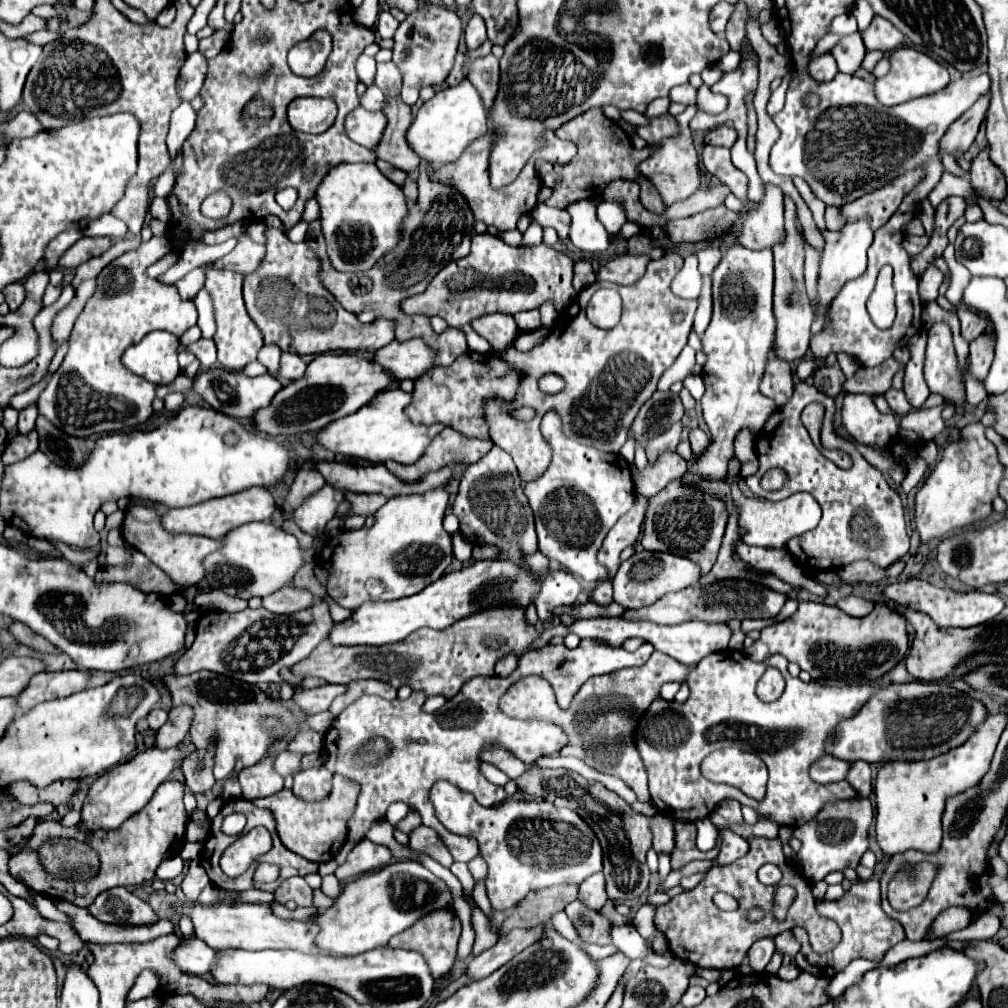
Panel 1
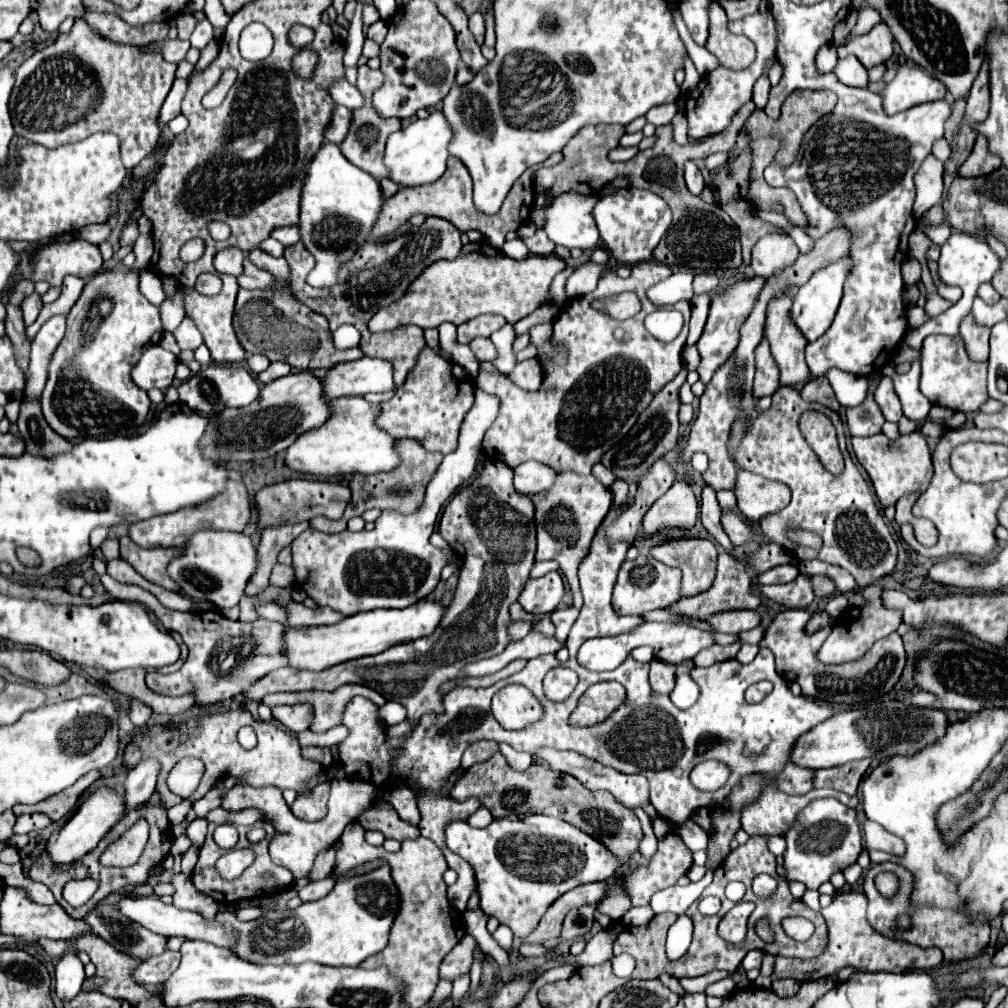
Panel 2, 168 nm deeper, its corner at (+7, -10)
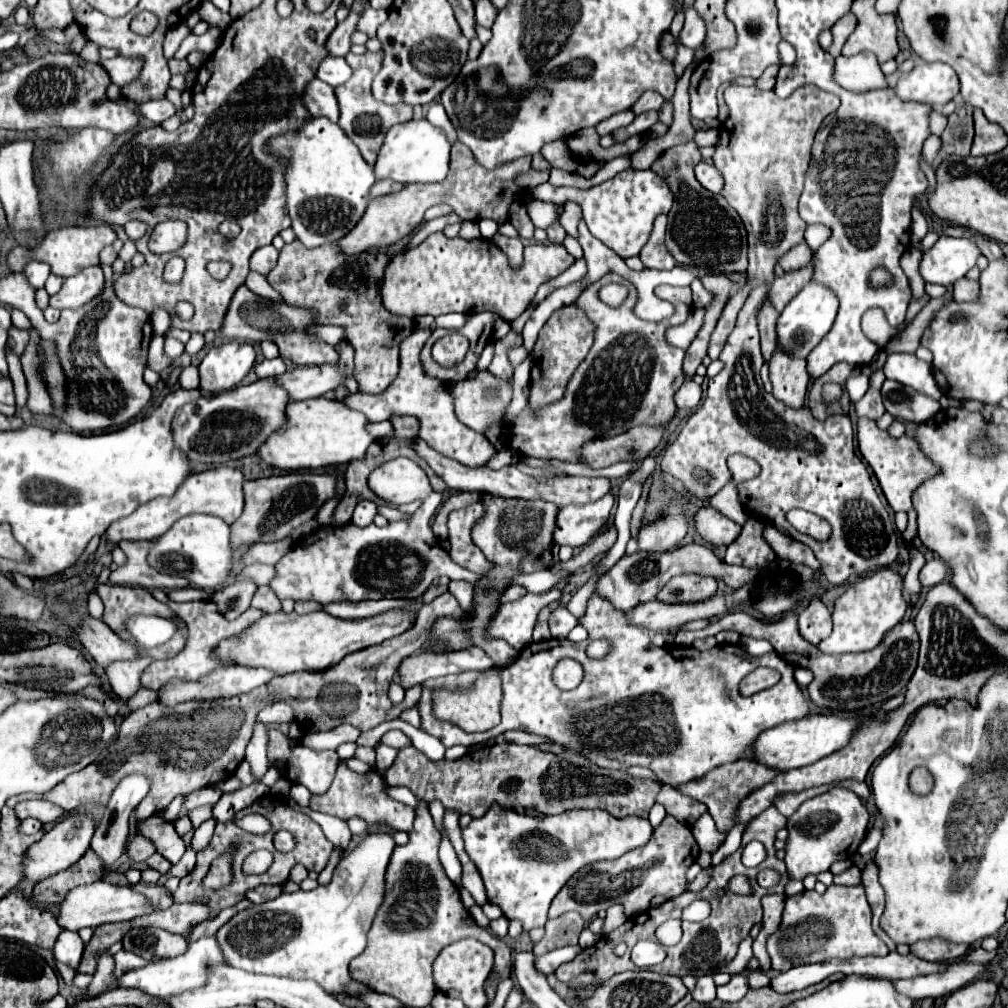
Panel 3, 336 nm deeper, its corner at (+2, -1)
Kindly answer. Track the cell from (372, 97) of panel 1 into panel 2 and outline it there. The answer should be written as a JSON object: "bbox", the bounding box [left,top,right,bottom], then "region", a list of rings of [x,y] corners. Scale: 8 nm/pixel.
{"bbox":[330,79,364,109],"region":[[[346,79],[336,81],[330,87],[330,95],[338,105],[344,105],[348,109],[360,109],[364,105],[364,97],[360,95],[360,91],[354,85],[350,85]]]}

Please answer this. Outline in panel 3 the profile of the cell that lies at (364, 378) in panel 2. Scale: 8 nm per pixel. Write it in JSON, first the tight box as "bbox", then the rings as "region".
{"bbox":[273,364,343,402],"region":[[[329,364],[327,366],[297,366],[273,378],[289,394],[289,402],[317,398],[333,390],[335,386],[343,384],[337,364],[333,366]]]}

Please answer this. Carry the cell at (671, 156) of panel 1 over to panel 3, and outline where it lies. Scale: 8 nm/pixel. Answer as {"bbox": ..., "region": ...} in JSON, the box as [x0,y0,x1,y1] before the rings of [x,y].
{"bbox":[695,162,723,194],"region":[[[699,162],[697,168],[695,168],[695,176],[697,176],[697,180],[701,182],[703,188],[707,188],[713,194],[721,194],[723,178],[721,178],[721,172],[713,164]]]}

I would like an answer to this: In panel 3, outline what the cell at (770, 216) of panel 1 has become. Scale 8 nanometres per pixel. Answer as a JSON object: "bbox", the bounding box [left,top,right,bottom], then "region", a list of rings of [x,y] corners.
{"bbox":[779,244,811,272],"region":[[[799,244],[795,248],[791,248],[781,260],[779,266],[789,272],[789,270],[799,270],[801,266],[807,266],[811,262],[811,254],[809,254],[809,246],[807,244]]]}

